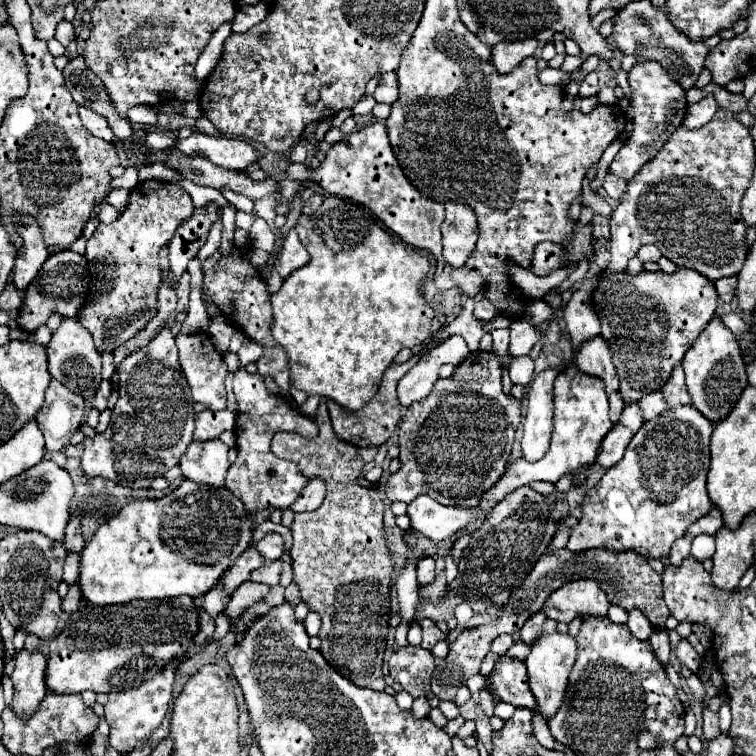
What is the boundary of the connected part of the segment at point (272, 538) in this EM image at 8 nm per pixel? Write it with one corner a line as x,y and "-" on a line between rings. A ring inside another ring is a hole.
270,532
266,534
258,544
256,544
256,550
260,552
260,556
264,558
264,564
270,564
274,560
278,560
284,552
284,540
280,534
276,532

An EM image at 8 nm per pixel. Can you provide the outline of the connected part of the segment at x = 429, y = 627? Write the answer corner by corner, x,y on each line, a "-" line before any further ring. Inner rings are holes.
422,620
420,626
422,626
422,636
424,636
424,640
422,640
420,646
424,646
426,650
432,650
436,642
440,642
440,640
446,638
446,634
440,632
432,620

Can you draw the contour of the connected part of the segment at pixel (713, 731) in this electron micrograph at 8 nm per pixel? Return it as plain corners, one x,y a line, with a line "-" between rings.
704,704
704,738
714,740
718,734
720,734
720,730
718,730
718,714
708,710
708,706

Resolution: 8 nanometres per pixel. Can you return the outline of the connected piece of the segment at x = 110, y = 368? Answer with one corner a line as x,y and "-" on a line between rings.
112,352
102,354
102,378
109,380
115,370
114,356

